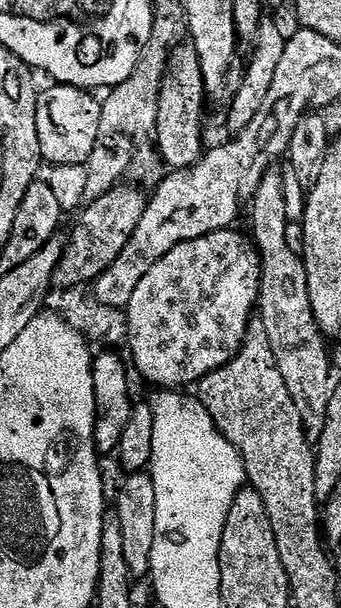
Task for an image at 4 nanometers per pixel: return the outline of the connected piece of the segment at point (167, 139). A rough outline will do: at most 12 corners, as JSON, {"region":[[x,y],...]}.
{"region":[[190,43],[171,50],[155,152],[169,170],[204,156],[204,76]]}

